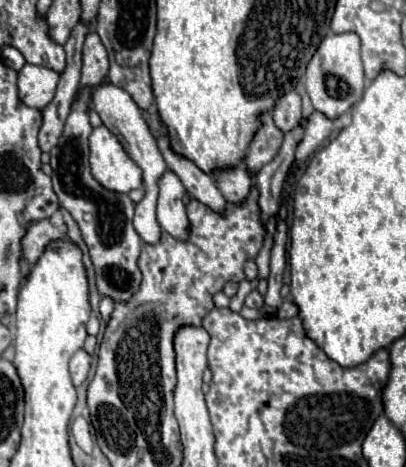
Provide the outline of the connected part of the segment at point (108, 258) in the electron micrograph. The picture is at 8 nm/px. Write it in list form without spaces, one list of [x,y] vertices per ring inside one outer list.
[[[84,87],[72,103],[58,145],[50,151],[50,165],[54,169],[52,183],[54,183],[54,193],[60,199],[60,205],[70,211],[70,215],[74,217],[74,221],[82,231],[84,243],[90,251],[96,269],[98,291],[102,295],[110,295],[114,301],[128,301],[136,293],[142,281],[142,273],[138,269],[142,239],[132,227],[134,203],[130,201],[130,197],[126,193],[114,193],[102,187],[90,173],[88,137],[92,133],[92,125],[88,121],[88,101],[90,101],[90,87]]]

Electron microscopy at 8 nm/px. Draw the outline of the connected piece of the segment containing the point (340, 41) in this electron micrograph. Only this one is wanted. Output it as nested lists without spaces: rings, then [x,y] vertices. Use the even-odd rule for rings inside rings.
[[[346,31],[346,33],[330,33],[326,35],[314,57],[310,59],[308,67],[306,67],[306,91],[312,99],[312,105],[316,111],[322,111],[326,117],[336,119],[340,117],[344,111],[348,111],[352,107],[354,101],[360,99],[360,93],[364,93],[366,87],[366,77],[364,77],[364,69],[362,69],[362,61],[360,61],[360,39],[356,33]],[[328,75],[336,75],[340,77],[346,85],[348,85],[348,93],[344,97],[330,97],[326,91],[326,77]]]

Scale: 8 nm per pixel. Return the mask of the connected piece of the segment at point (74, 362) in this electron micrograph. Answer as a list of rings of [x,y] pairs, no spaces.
[[[84,349],[76,351],[74,357],[70,359],[70,373],[72,373],[72,381],[76,387],[86,381],[88,371],[90,371],[90,361],[92,361],[92,357]]]

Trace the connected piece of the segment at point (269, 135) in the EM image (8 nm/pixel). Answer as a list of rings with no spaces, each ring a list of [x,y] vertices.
[[[268,111],[260,113],[260,121],[262,121],[262,125],[254,133],[250,149],[246,153],[246,165],[252,173],[260,171],[262,165],[266,165],[268,161],[272,161],[272,157],[276,157],[276,153],[282,145],[282,139],[284,139],[284,133],[274,125],[272,115]]]

